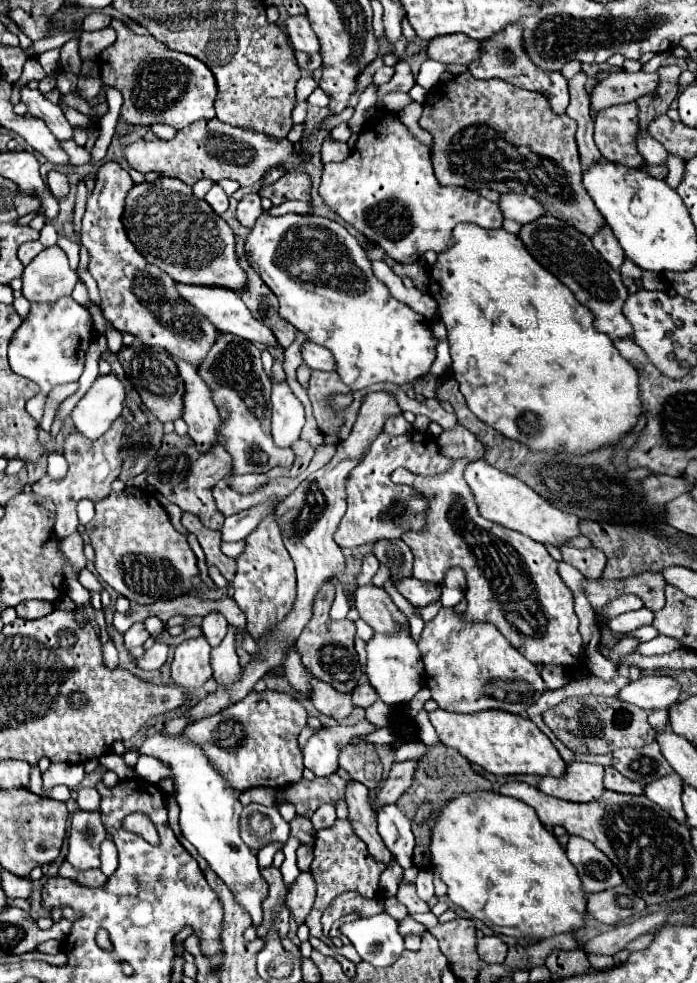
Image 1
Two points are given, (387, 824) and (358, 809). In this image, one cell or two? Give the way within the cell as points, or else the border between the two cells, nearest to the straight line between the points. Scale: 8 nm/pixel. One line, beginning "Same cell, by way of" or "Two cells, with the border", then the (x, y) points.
Two cells, with the border (377, 811), (378, 833), (384, 840), (384, 845), (393, 853), (395, 859)

